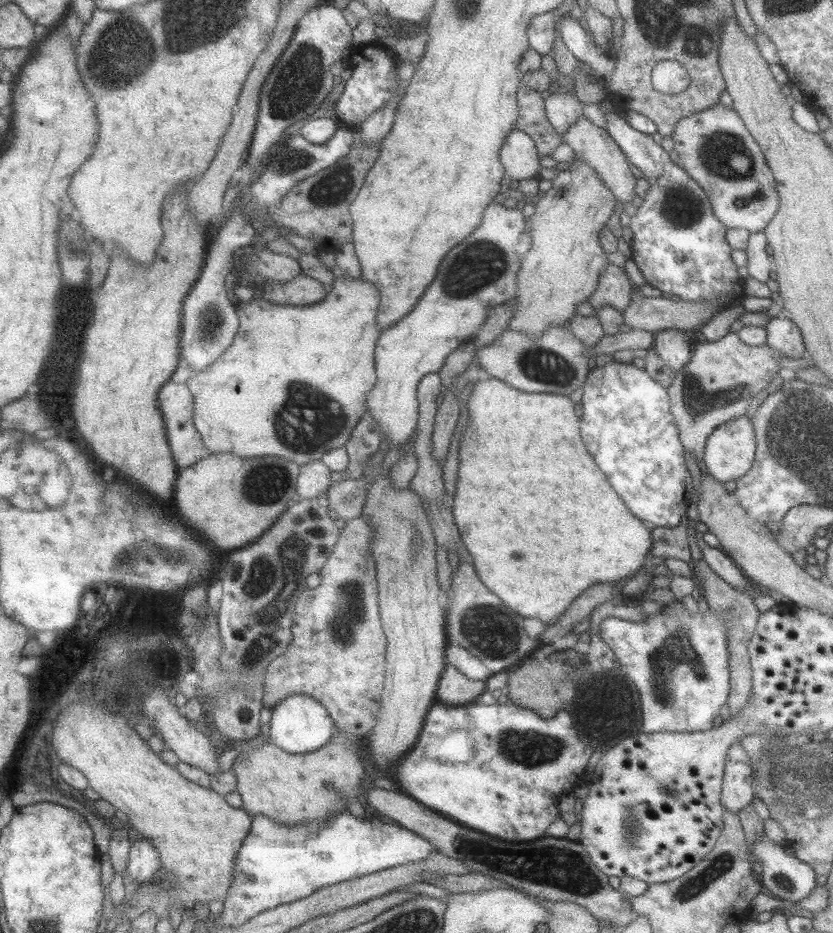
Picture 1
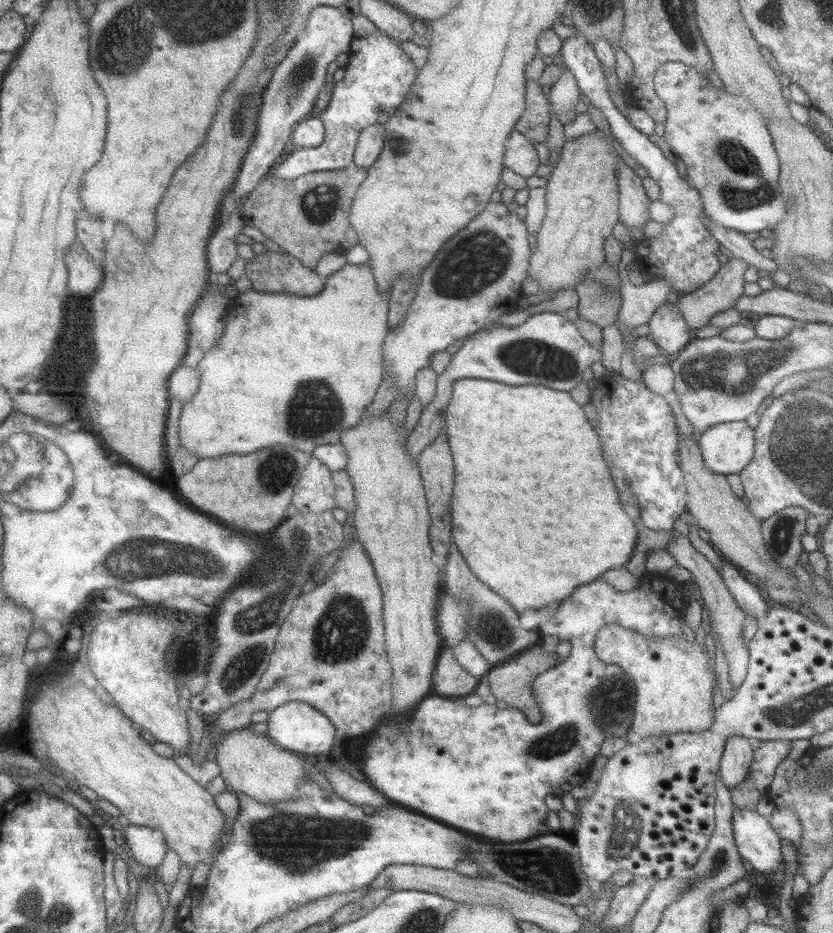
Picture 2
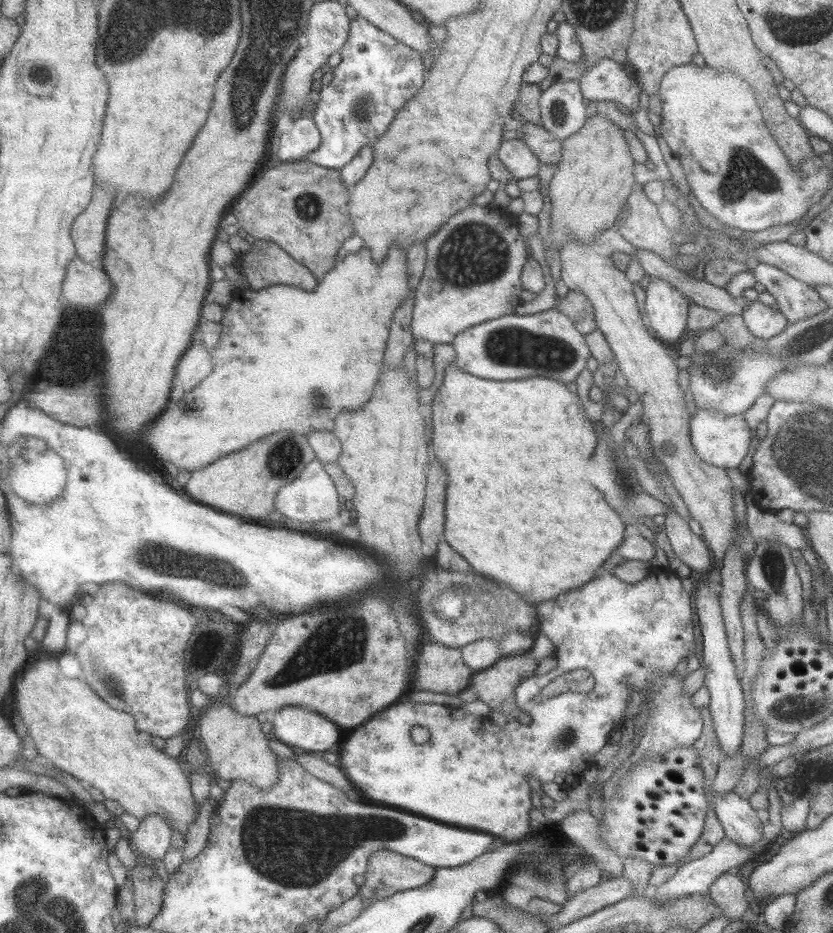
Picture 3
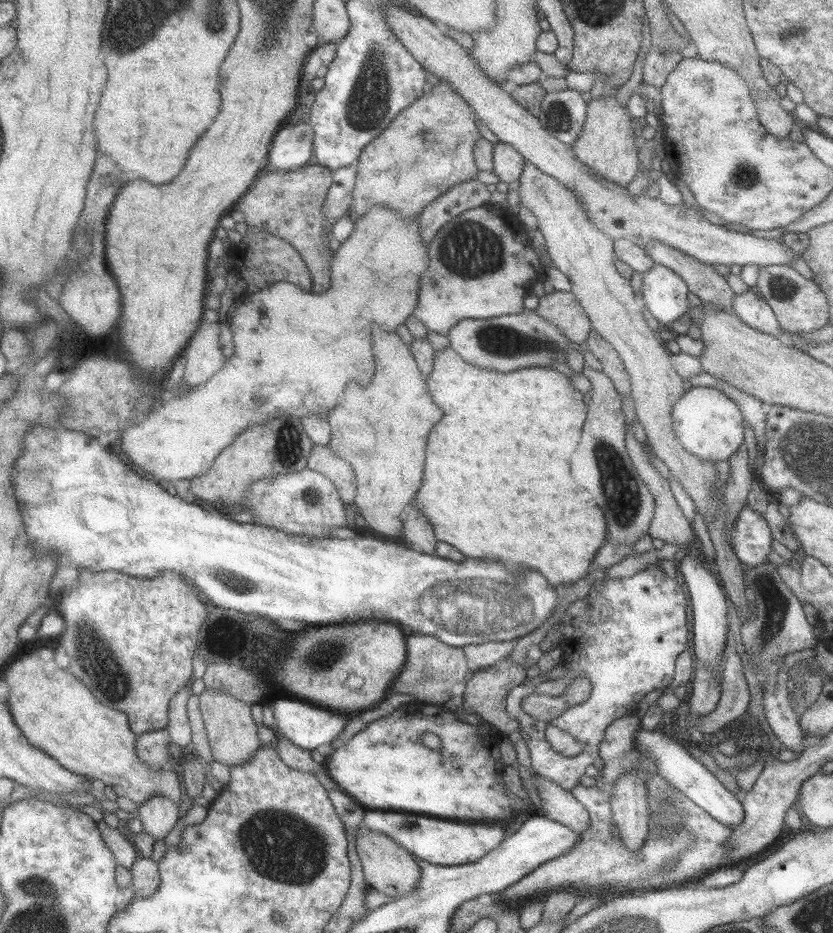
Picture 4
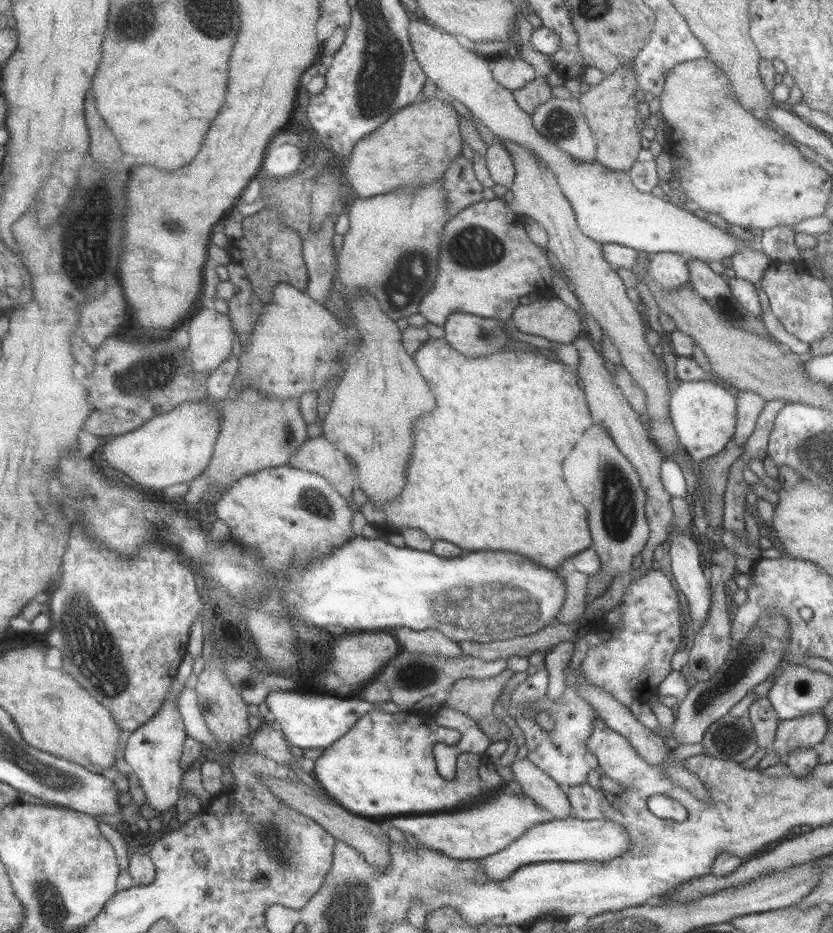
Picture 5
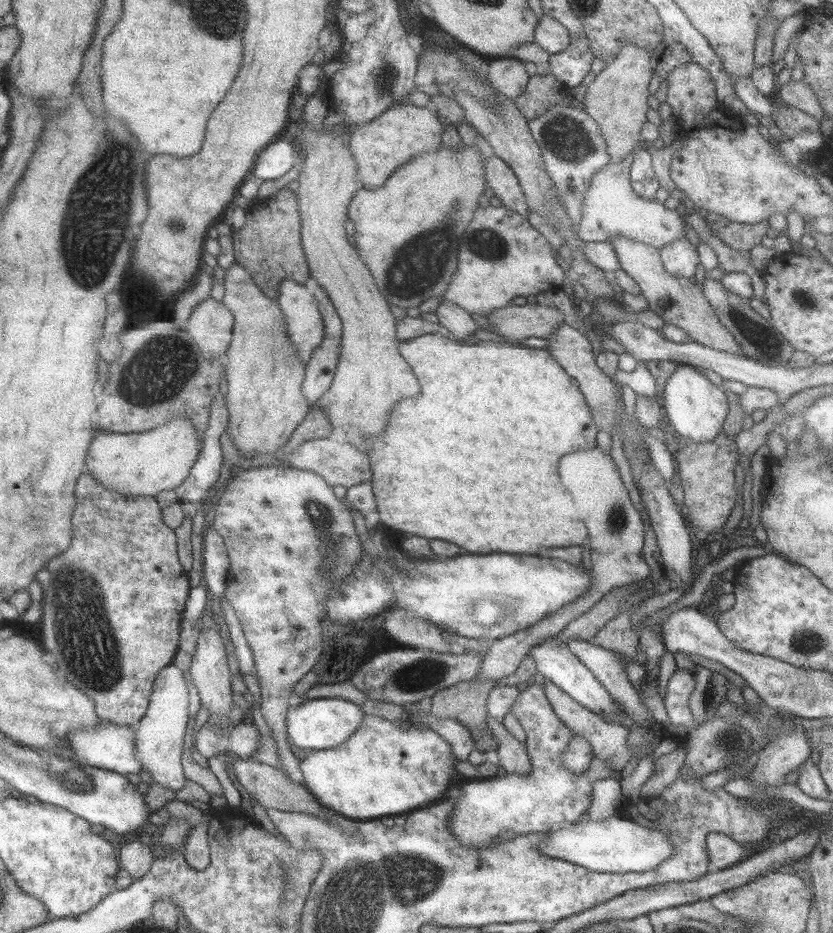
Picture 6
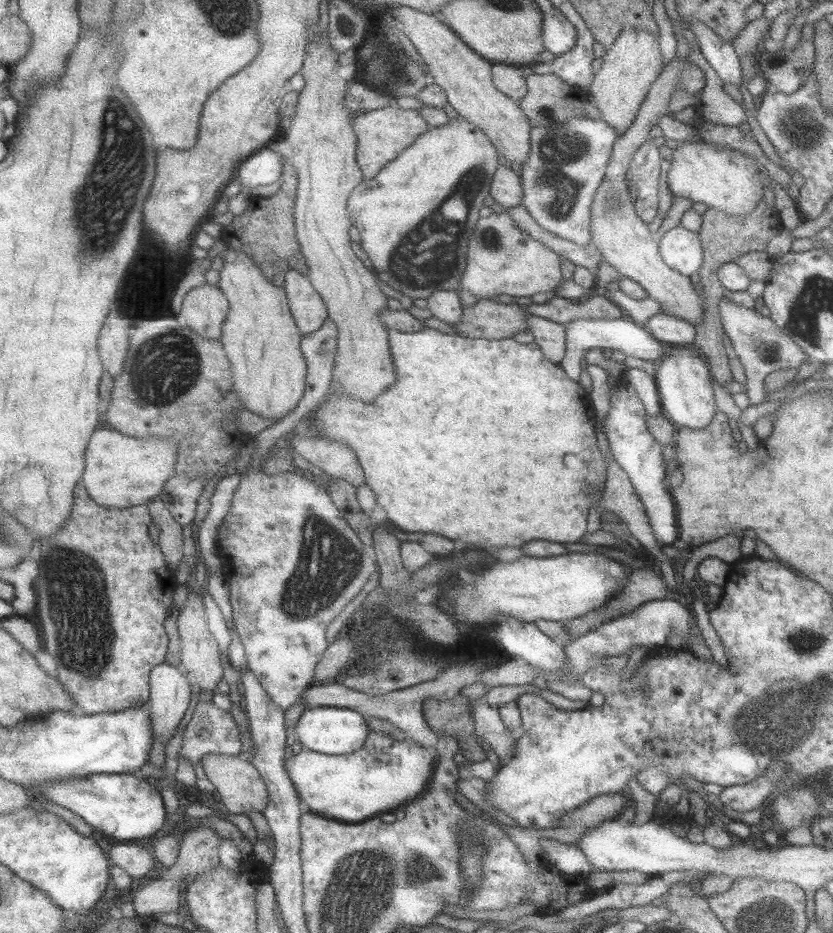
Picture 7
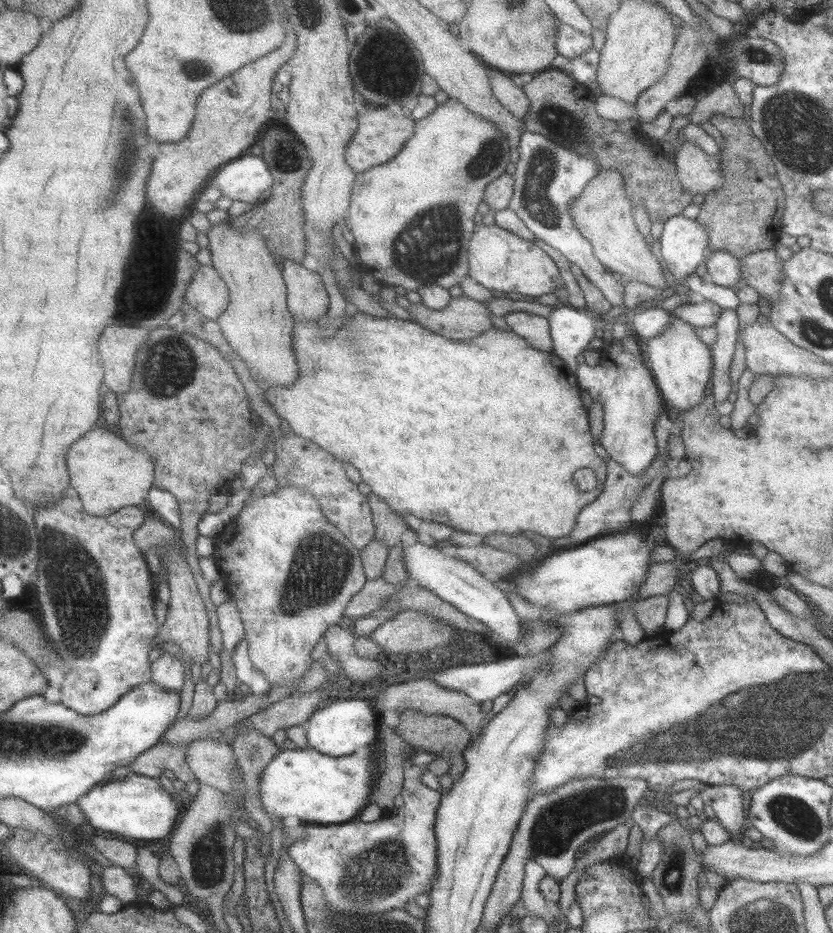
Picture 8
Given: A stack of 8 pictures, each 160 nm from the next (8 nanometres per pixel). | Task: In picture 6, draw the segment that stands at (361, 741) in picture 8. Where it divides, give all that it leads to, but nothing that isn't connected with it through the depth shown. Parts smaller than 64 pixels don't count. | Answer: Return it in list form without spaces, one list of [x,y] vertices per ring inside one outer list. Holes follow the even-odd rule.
[[[337,697],[319,698],[292,704],[285,713],[285,726],[288,737],[295,747],[303,751],[331,749],[343,744],[363,721],[363,711],[359,706]]]

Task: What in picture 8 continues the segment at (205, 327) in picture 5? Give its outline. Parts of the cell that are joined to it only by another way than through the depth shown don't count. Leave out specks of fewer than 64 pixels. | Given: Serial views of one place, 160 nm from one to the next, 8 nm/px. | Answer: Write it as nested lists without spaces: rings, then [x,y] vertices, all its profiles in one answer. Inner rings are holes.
[[[200,265],[188,280],[184,293],[185,303],[189,303],[201,318],[216,321],[228,303],[228,291],[213,266]]]

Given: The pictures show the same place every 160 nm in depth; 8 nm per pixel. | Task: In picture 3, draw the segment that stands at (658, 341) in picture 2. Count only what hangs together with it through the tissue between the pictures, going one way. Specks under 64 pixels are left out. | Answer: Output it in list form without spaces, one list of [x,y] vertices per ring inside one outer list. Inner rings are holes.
[[[650,277],[642,309],[648,315],[648,326],[655,330],[657,339],[670,344],[687,332],[688,306],[685,296],[666,280]]]

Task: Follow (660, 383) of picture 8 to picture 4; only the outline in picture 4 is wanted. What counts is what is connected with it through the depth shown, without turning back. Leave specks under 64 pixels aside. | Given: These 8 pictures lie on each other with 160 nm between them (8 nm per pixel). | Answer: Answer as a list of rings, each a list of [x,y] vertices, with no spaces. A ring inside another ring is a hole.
[[[687,387],[672,404],[671,424],[681,446],[699,459],[713,463],[727,460],[743,442],[743,417],[739,407],[722,391],[713,387]]]

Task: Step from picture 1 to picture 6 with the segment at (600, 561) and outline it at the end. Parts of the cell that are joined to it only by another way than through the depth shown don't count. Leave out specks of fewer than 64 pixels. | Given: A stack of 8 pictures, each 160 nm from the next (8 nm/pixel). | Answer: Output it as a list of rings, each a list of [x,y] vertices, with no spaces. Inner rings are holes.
[[[437,333],[422,334],[415,338],[398,341],[397,350],[405,363],[409,364],[411,372],[415,374],[417,384],[419,384],[419,394],[403,398],[395,404],[395,408],[387,414],[387,426],[383,434],[379,434],[377,438],[364,438],[367,442],[366,455],[372,472],[369,481],[372,484],[380,524],[391,526],[403,536],[413,535],[453,542],[475,554],[487,554],[487,552],[537,554],[539,548],[580,545],[588,536],[588,532],[583,522],[577,518],[575,506],[571,504],[567,490],[559,482],[557,460],[569,452],[595,448],[595,438],[599,430],[576,382],[572,381],[571,377],[559,367],[557,361],[551,358],[545,349],[491,340],[462,342]]]

